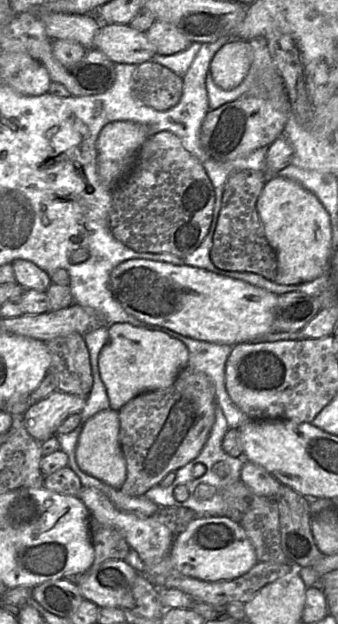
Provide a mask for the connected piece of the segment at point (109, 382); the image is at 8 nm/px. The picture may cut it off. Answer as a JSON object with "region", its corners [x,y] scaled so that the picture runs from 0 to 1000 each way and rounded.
{"region":[[[385,518],[322,521],[320,542],[293,571],[293,595],[314,620],[331,657],[355,655],[429,628],[506,620],[530,598],[556,585],[550,553],[482,532],[408,524]]]}

